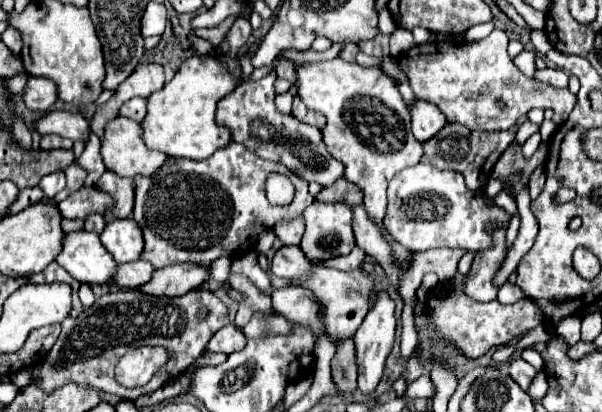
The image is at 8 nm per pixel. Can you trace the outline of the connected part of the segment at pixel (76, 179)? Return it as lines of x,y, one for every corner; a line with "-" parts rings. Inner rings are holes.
71,163
71,165
65,169
65,175
67,175
67,185
65,185
65,189
63,189
61,193
55,195
55,201
57,201
57,203
63,201
65,197
69,197
71,193
75,193
77,189
83,187
83,181
85,181
85,177
87,177
87,171
85,171
79,163

